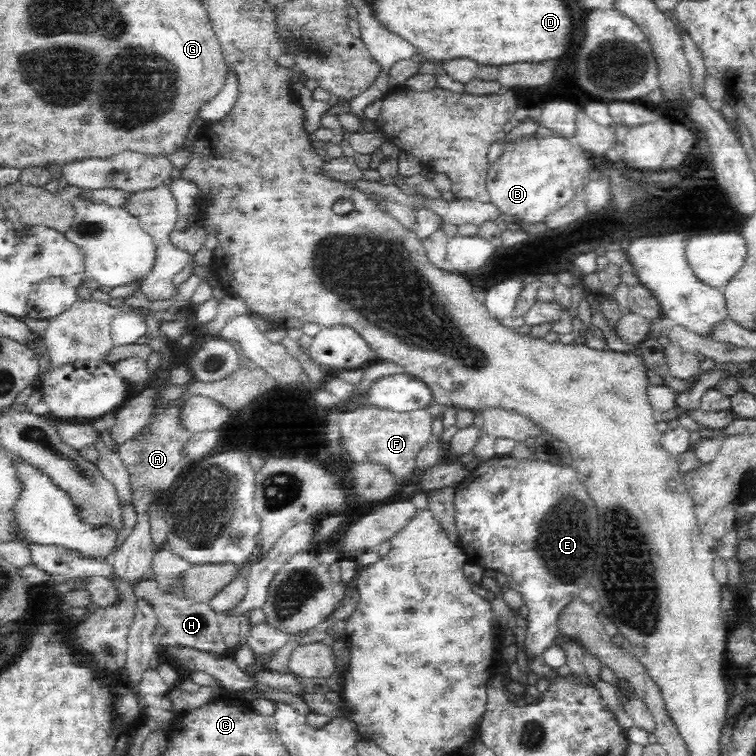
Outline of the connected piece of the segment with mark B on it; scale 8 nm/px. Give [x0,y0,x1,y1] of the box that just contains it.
[488,134,589,223]

